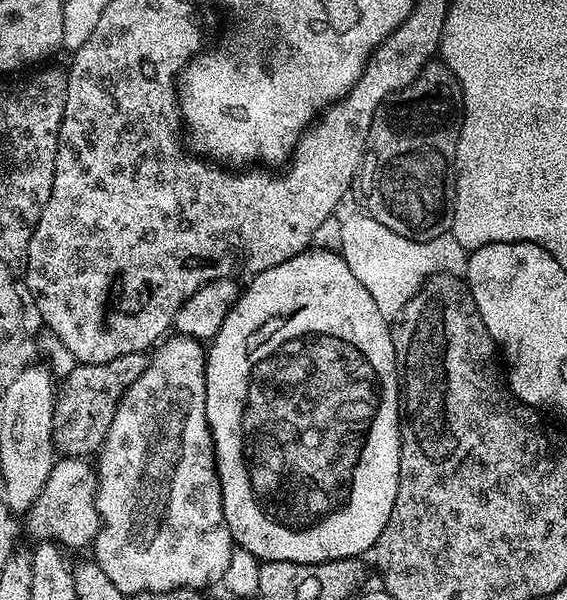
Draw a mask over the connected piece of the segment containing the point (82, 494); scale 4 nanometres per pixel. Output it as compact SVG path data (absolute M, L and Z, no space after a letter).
M79 456L57 459L50 470L50 478L46 478L46 486L38 494L38 498L32 501L30 509L30 516L40 516L40 512L44 512L44 516L52 516L52 512L56 512L56 516L64 513L64 521L56 524L54 537L61 545L69 544L72 548L84 548L87 544L89 547L95 541L96 535L100 533L100 515L94 499L94 468L91 463L87 464L88 462L87 459Z

